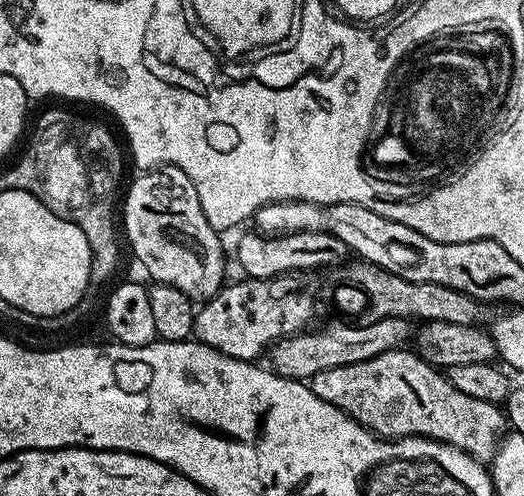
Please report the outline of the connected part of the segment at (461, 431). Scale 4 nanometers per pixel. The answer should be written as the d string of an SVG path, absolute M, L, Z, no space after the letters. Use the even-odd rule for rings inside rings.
M408 347L367 358L367 362L319 370L307 383L323 402L331 402L331 406L343 410L376 436L426 436L455 446L482 462L492 461L507 424L498 405L459 394L444 371L434 368Z

